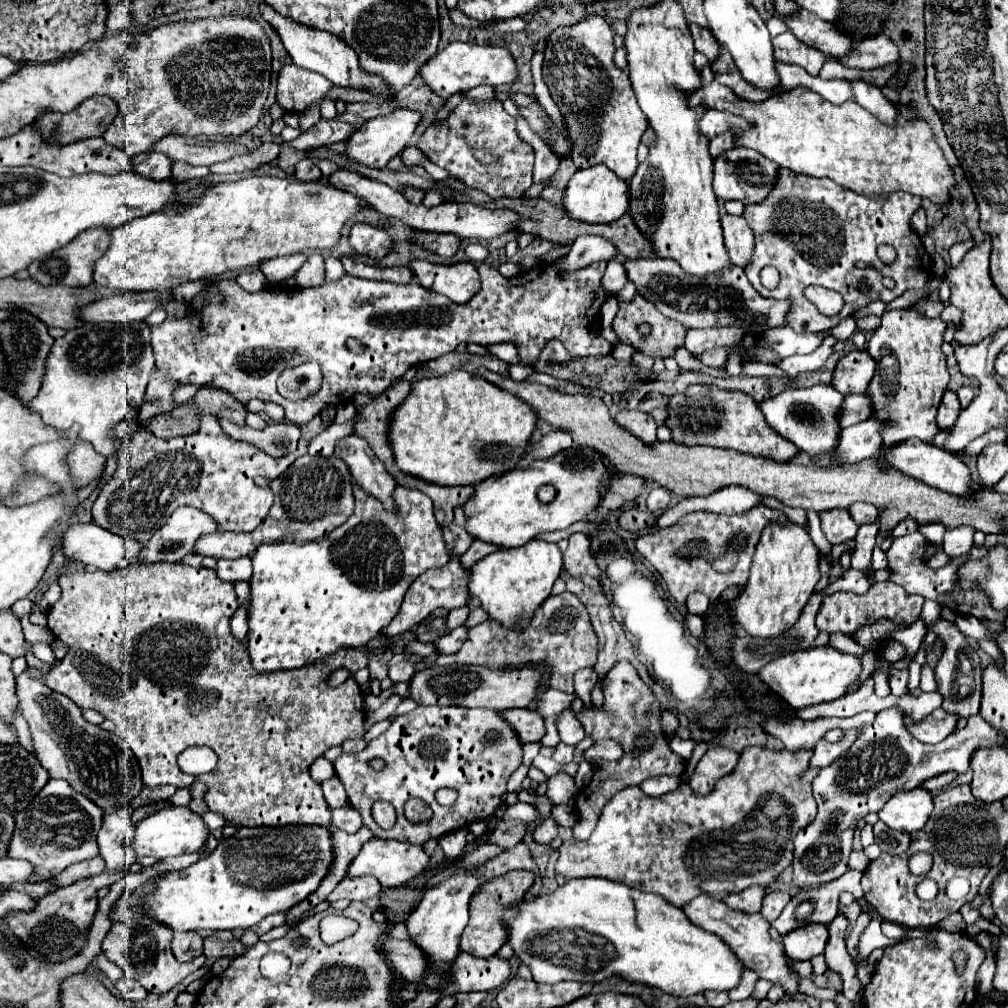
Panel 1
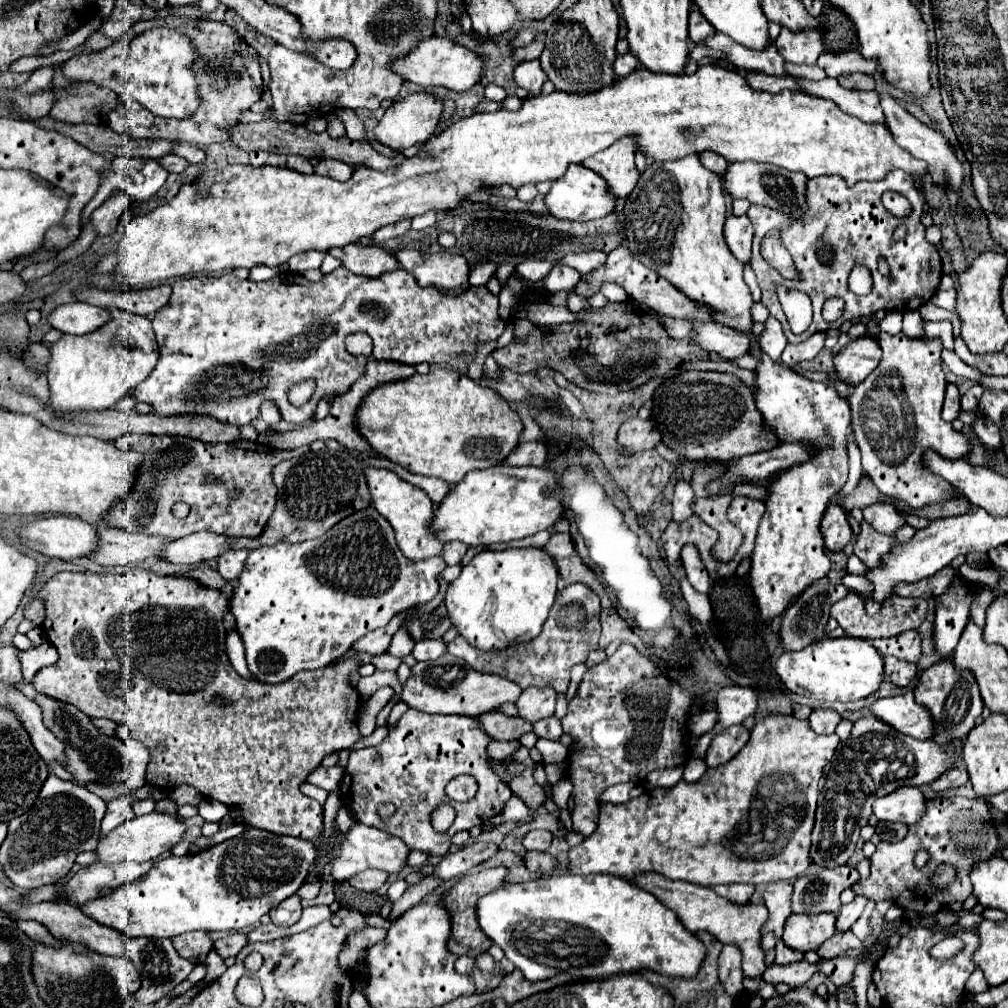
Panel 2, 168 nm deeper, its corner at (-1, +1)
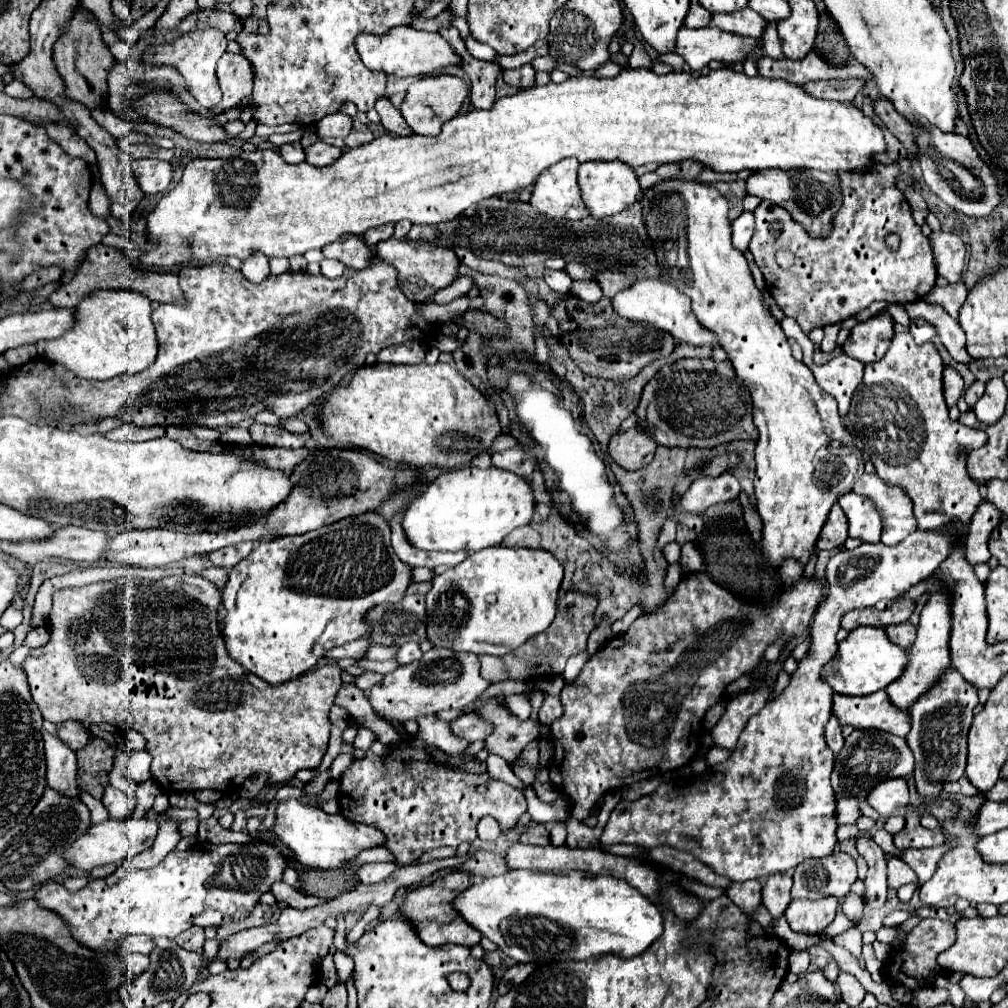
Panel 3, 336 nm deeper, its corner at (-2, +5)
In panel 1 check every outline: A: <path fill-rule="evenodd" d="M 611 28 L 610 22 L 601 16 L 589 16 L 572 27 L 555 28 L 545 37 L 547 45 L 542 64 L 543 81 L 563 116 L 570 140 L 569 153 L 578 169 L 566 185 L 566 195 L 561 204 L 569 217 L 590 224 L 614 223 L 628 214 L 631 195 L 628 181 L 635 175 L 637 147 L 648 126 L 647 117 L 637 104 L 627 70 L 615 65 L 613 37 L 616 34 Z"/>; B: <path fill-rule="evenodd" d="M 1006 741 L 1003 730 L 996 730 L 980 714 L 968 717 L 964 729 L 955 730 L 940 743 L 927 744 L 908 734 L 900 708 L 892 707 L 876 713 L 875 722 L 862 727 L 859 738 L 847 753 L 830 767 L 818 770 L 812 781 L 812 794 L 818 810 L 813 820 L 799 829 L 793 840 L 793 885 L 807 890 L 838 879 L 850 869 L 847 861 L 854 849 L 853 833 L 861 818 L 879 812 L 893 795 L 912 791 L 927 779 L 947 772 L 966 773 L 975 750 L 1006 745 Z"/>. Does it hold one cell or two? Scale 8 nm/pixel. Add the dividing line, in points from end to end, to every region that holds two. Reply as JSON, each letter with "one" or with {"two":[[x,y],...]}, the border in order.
{"A":{"two":[[578,169],[602,163],[627,182]]},"B":"one"}

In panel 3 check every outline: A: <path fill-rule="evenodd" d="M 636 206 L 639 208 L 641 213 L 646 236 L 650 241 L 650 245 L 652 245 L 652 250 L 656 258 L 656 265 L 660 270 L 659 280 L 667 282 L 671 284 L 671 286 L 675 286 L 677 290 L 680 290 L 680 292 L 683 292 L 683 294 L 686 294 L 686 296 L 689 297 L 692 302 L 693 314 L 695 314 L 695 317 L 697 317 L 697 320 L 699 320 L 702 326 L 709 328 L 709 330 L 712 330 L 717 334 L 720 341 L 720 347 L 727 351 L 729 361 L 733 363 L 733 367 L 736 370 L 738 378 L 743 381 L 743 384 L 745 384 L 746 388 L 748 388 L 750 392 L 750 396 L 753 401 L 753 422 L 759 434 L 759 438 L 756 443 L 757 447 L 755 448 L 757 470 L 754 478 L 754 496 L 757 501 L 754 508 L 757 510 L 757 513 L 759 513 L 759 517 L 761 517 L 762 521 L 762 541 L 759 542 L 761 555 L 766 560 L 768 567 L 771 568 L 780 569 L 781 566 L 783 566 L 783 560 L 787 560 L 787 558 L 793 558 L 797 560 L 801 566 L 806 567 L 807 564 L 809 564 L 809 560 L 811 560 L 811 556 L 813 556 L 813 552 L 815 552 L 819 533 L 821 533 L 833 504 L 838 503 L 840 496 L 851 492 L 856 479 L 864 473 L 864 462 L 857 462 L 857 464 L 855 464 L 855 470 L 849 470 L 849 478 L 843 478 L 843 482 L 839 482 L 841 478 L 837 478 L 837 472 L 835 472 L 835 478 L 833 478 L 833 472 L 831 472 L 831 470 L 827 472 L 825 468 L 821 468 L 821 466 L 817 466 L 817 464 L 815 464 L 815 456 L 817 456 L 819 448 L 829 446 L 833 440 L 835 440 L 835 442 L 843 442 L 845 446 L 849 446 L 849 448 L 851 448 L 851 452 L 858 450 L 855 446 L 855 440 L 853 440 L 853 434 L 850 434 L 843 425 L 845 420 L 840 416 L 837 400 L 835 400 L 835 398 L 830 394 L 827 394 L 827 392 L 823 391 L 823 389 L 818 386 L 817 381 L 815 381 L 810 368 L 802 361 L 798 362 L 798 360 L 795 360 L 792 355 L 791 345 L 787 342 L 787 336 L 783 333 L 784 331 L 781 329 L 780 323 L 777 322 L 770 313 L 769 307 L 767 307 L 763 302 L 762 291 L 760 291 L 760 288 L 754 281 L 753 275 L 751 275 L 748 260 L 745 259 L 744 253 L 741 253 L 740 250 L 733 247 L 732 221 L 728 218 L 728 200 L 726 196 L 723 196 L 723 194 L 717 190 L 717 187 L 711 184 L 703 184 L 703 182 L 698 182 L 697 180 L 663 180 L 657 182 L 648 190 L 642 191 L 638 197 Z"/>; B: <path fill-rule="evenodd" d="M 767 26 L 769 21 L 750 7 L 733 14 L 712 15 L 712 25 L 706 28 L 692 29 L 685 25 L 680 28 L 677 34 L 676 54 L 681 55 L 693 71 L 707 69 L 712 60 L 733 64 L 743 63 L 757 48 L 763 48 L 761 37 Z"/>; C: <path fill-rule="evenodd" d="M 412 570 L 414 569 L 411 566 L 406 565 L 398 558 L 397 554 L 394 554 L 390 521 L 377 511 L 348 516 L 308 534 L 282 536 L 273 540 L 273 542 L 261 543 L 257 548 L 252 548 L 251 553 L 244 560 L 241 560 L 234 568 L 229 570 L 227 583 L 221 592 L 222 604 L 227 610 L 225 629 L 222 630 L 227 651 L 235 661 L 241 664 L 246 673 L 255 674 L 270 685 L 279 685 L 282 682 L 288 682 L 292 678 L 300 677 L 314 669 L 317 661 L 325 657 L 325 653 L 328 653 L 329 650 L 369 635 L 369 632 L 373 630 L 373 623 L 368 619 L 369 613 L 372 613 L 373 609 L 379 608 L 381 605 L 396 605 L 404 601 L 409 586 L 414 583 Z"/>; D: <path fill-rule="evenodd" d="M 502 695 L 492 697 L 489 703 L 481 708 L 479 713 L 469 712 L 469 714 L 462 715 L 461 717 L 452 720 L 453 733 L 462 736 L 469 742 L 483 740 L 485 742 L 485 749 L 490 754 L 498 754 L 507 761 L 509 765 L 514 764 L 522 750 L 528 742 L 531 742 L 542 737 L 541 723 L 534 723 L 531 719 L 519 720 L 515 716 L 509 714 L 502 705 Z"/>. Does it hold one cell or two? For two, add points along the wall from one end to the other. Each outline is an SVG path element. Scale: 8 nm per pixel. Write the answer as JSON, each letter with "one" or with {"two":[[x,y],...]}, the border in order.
{"A":"one","B":{"two":[[712,25],[714,24],[740,35],[750,35],[760,39]]},"C":"one","D":{"two":[[477,714],[483,716],[493,725],[493,731],[484,741]]}}

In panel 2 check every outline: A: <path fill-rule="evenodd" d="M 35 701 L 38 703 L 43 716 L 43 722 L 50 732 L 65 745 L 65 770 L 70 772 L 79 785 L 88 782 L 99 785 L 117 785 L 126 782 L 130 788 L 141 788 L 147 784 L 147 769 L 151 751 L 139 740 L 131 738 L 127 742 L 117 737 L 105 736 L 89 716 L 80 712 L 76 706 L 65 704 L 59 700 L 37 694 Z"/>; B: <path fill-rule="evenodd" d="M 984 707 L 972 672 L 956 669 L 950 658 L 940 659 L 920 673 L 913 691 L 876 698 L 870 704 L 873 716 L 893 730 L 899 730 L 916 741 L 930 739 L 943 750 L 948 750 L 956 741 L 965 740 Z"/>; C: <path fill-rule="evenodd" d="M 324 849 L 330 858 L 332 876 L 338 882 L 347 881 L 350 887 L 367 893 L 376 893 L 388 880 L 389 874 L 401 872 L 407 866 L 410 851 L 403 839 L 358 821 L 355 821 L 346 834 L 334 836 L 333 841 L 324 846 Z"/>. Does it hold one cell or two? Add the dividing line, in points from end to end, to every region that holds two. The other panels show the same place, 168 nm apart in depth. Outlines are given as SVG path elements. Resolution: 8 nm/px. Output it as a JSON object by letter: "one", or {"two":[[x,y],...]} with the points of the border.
{"A":"one","B":{"two":[[913,691],[915,701],[931,716],[932,734],[929,738]]},"C":{"two":[[387,875],[381,869],[367,868],[364,871],[355,873],[347,881]]}}

